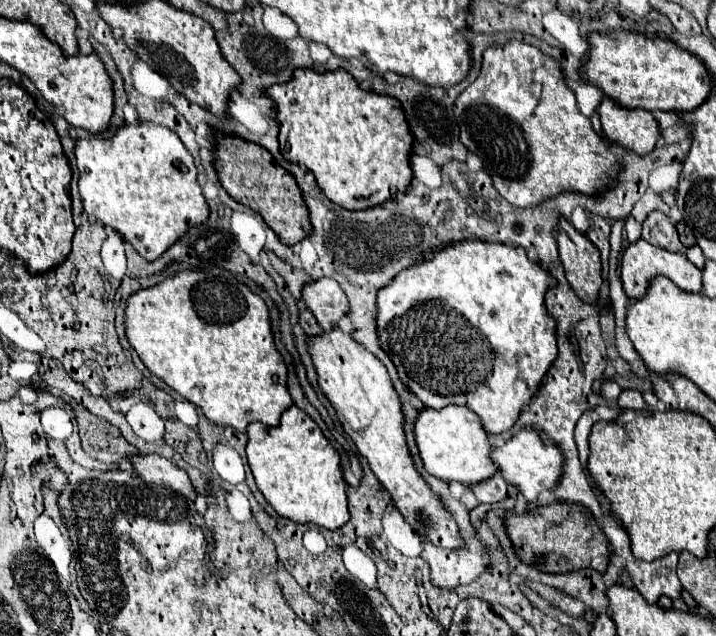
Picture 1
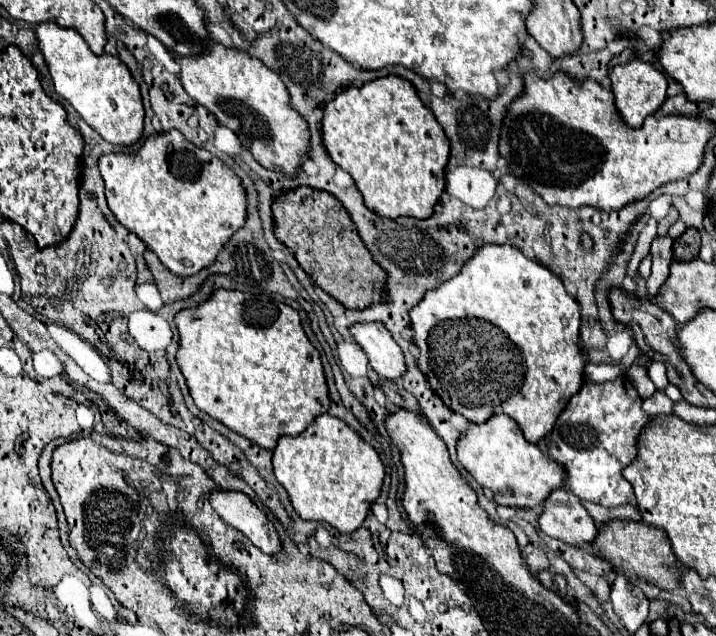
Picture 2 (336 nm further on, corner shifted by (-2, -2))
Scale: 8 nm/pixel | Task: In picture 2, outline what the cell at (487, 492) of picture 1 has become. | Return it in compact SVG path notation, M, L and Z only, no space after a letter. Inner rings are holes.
M566 487L552 491L538 523L548 537L560 539L572 547L590 545L598 535L594 519L588 515L582 501Z

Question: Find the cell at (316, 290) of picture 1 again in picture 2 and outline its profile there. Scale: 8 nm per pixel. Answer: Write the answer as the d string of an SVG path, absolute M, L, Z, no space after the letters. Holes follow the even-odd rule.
M366 323L366 325L352 325L350 327L354 341L364 349L368 355L368 361L372 369L388 379L396 381L406 373L406 363L404 363L404 353L400 345L392 339L390 331L384 329L382 323Z

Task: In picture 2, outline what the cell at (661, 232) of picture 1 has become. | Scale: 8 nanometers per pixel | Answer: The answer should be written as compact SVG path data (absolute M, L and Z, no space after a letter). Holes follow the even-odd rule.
M656 237L652 243L652 275L646 281L650 301L656 301L656 295L664 281L670 275L670 263L672 263L672 239L666 237Z

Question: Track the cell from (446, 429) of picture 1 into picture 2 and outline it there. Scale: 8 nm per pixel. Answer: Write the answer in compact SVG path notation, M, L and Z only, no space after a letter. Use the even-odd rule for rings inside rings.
M494 415L482 425L472 425L462 439L458 441L458 459L460 463L470 471L470 475L482 485L494 491L494 501L498 505L510 505L510 507L524 507L524 509L540 509L542 503L548 499L548 493L552 493L558 487L564 487L566 483L566 471L564 465L550 459L544 451L540 451L538 445L532 445L524 439L518 423L508 415Z

